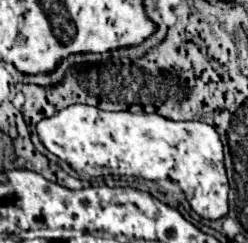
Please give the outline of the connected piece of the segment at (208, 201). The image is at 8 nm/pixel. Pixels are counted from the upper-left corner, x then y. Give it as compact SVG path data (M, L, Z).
M72 104L50 118L42 118L36 124L36 132L42 144L66 160L74 170L85 179L99 176L138 176L144 180L172 180L176 182L192 210L206 220L218 220L228 212L228 178L224 170L224 154L218 132L204 122L174 122L158 114L134 114L134 112L104 112L96 106Z

